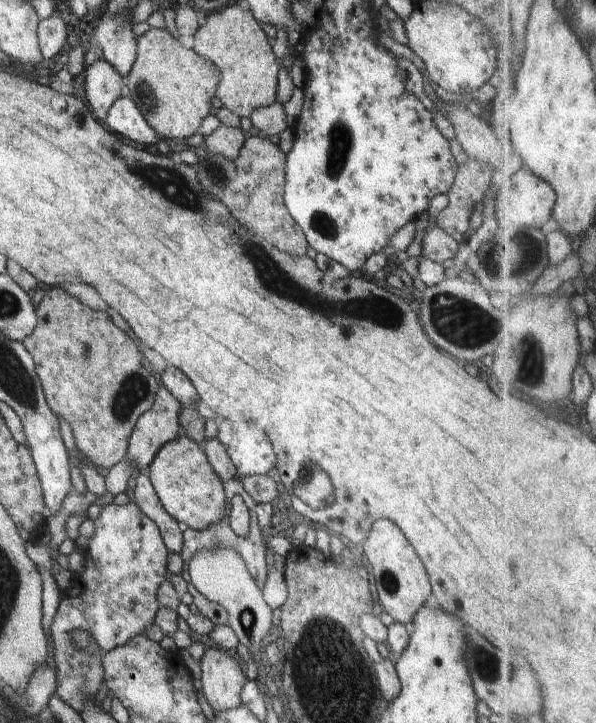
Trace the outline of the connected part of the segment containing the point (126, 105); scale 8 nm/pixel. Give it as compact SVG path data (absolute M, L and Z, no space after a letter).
M123 94L112 106L106 116L106 124L116 134L129 138L138 144L158 144L156 131L142 118L140 110L132 99Z

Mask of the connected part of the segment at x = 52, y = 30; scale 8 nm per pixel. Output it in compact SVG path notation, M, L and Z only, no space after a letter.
M54 10L46 19L39 20L37 28L39 48L44 59L55 59L67 49L66 22L60 10Z

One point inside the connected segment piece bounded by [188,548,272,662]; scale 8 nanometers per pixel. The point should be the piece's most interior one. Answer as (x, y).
(221, 576)

